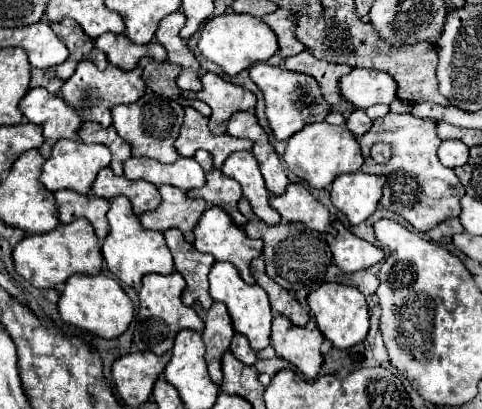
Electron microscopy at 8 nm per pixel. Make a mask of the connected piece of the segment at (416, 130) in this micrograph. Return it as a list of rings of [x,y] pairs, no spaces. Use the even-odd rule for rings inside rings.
[[[388,112],[382,118],[372,122],[372,128],[358,140],[362,146],[362,172],[384,174],[384,196],[380,204],[404,220],[408,220],[416,230],[426,232],[448,216],[460,214],[460,198],[464,196],[464,186],[456,178],[452,168],[442,166],[438,160],[438,148],[442,140],[436,134],[436,122],[414,118],[412,114],[394,114]],[[376,142],[388,142],[392,146],[392,158],[386,164],[376,164],[370,158],[370,148]]]

